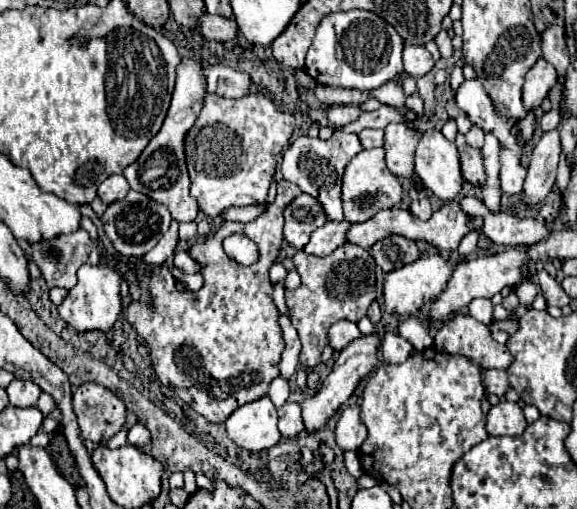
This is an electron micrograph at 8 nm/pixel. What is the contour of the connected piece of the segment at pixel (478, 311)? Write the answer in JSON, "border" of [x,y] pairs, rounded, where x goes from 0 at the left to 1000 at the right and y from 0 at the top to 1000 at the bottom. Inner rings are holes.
{"border":[[[827,585],[827,589],[820,589],[820,593],[813,597],[809,617],[820,621],[823,629],[837,633],[837,637],[847,637],[847,633],[854,629],[854,597],[851,597],[851,589],[844,589],[844,585]]]}

